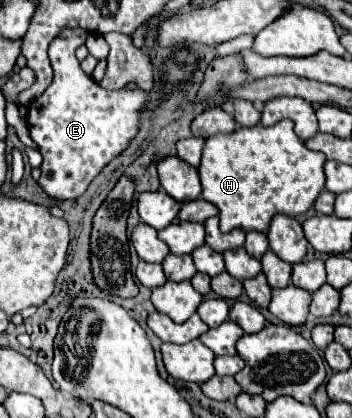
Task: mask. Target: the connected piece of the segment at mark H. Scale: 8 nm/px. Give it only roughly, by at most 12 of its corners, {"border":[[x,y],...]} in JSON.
{"border":[[289,119],[205,141],[219,229],[267,231],[325,187]]}

